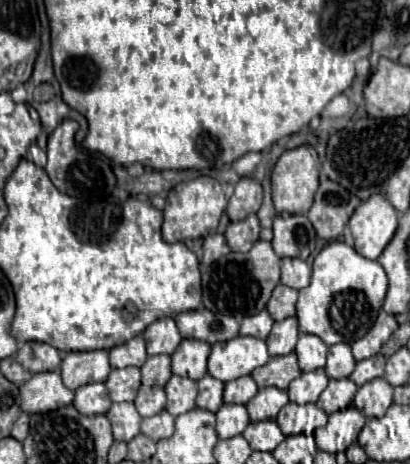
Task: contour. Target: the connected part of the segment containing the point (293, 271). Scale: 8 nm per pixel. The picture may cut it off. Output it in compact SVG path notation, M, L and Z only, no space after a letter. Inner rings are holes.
M301 258L283 260L283 264L281 264L281 282L285 286L301 290L309 284L309 278L311 278L311 266L307 262L303 262Z

